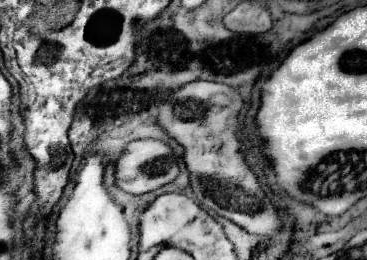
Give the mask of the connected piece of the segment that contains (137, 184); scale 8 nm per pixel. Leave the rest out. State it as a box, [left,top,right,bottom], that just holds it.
[115,140,181,194]

